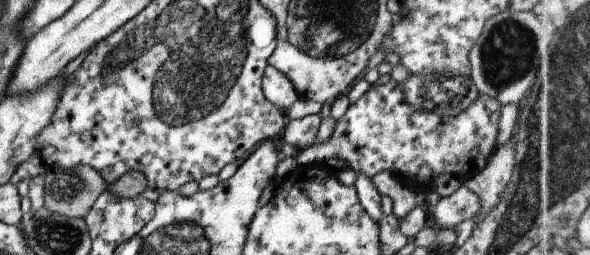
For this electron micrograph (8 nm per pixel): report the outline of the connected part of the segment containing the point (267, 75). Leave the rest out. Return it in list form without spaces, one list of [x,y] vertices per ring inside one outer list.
[[[268,64],[263,70],[261,89],[264,98],[283,112],[286,112],[298,98],[288,79]]]

